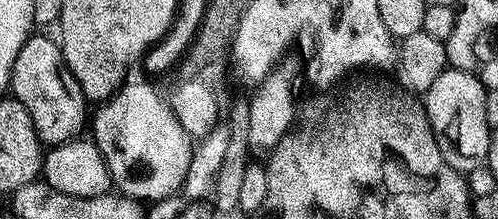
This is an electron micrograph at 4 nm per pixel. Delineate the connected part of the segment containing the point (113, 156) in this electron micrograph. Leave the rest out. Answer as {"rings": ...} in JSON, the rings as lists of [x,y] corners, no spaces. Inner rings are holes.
{"rings":[[[127,81],[93,112],[92,138],[110,170],[113,186],[139,201],[169,200],[183,190],[192,161],[192,140],[166,103],[146,83]]]}

